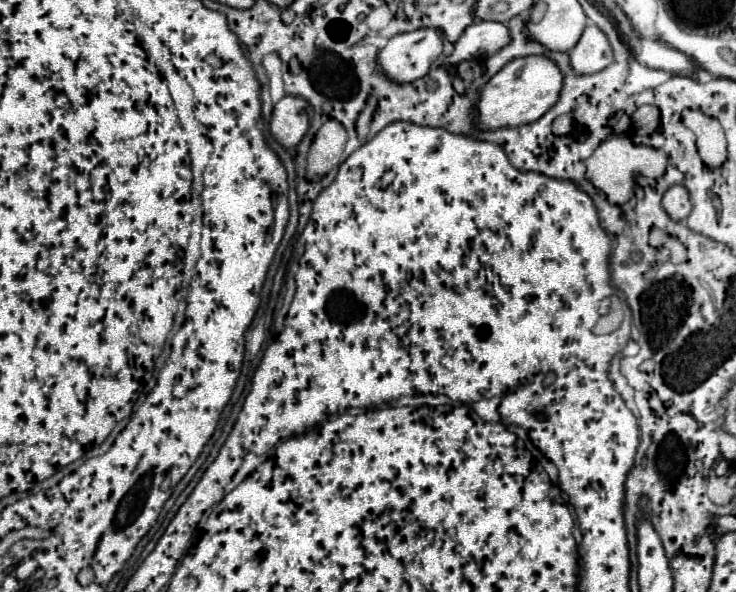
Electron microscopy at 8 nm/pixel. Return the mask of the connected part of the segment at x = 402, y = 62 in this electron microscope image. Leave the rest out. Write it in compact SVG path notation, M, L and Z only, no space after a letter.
M422 28L408 34L398 34L378 52L382 74L394 84L414 82L428 74L430 64L442 54L442 34Z

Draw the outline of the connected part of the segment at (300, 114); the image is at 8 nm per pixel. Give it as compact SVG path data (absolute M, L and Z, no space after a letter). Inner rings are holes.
M284 96L274 106L270 132L286 150L294 150L296 144L306 134L306 130L310 128L306 108L308 108L308 102L296 96Z

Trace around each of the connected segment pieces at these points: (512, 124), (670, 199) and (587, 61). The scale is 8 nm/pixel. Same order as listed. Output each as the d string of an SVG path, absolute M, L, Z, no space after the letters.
M546 56L516 58L508 62L496 76L492 76L482 86L476 104L478 112L476 126L480 130L496 130L496 128L516 128L522 124L530 124L558 102L560 90L562 90L562 74L550 58Z
M672 186L670 190L666 190L666 194L662 198L662 206L672 220L676 220L676 222L686 220L692 210L688 190L684 186Z
M590 24L582 36L580 42L570 50L570 66L576 74L594 74L610 66L614 62L614 54L610 48L610 42L606 42L606 34L598 30L598 26Z

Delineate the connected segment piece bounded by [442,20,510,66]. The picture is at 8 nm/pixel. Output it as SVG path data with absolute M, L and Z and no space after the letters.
M474 20L462 36L452 44L452 52L444 56L444 66L456 66L462 60L470 60L480 52L490 56L510 42L510 32L506 24L500 22L478 22Z

